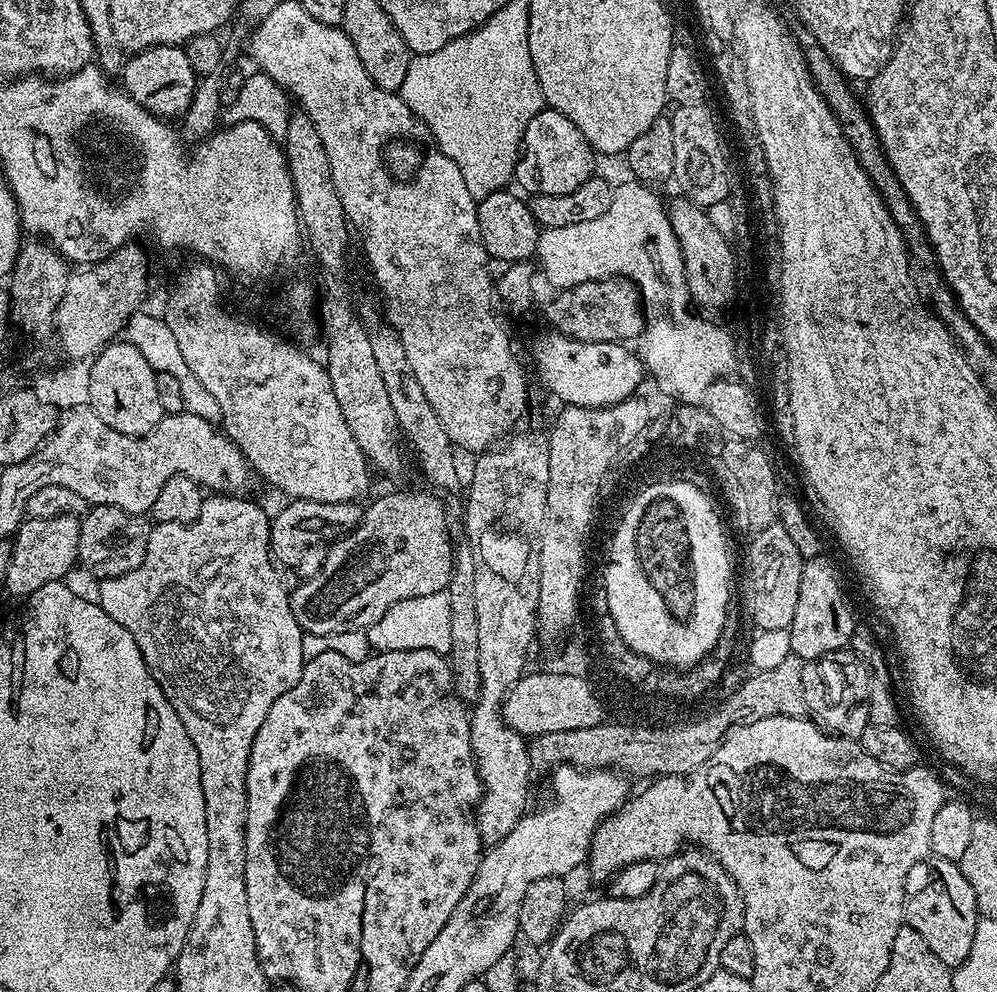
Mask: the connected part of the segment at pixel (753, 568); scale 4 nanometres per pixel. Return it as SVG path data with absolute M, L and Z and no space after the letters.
M782 525L770 528L761 536L753 556L742 561L744 581L739 581L738 596L744 603L744 612L759 631L782 630L794 622L794 609L798 606L798 585L804 569L802 554L794 547L794 541Z

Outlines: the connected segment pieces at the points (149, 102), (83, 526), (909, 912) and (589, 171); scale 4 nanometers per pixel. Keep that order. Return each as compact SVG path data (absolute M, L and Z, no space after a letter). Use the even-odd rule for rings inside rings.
M155 44L141 52L131 53L125 59L122 87L138 106L161 118L183 117L196 93L198 77L183 47L175 44Z
M94 504L88 511L83 513L80 520L80 537L78 538L78 560L81 565L85 564L92 572L97 572L97 577L121 576L130 570L134 570L142 562L146 554L145 521L141 517L130 514L126 510L118 510L118 506L106 506L105 504Z
M937 859L935 863L936 869L933 870L928 885L918 889L916 893L913 891L907 897L904 919L907 927L913 928L922 937L922 942L926 942L926 946L930 946L930 950L934 950L934 954L938 954L938 958L942 958L948 968L955 970L966 962L974 943L978 923L976 899L959 863L941 859Z
M545 106L541 112L534 114L534 118L530 118L526 126L520 157L516 159L514 180L532 196L570 194L570 190L578 190L578 186L594 174L592 159L592 147L586 142L582 130L578 130L566 114L558 114L558 110Z

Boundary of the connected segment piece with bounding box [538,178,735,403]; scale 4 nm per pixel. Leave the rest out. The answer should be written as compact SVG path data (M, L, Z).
M635 178L615 185L612 201L602 218L559 229L560 248L541 247L538 261L556 290L591 280L623 278L636 282L639 276L648 276L648 288L639 291L646 313L644 331L638 337L640 363L670 401L699 400L712 376L732 365L734 342L731 332L712 325L690 307L680 240L672 229L665 201L648 188L651 187L647 183Z

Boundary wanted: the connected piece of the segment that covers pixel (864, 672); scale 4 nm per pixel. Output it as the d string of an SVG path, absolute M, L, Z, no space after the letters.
M848 648L822 654L817 660L807 661L802 670L802 698L807 715L833 736L859 741L870 718L870 677L868 667Z

